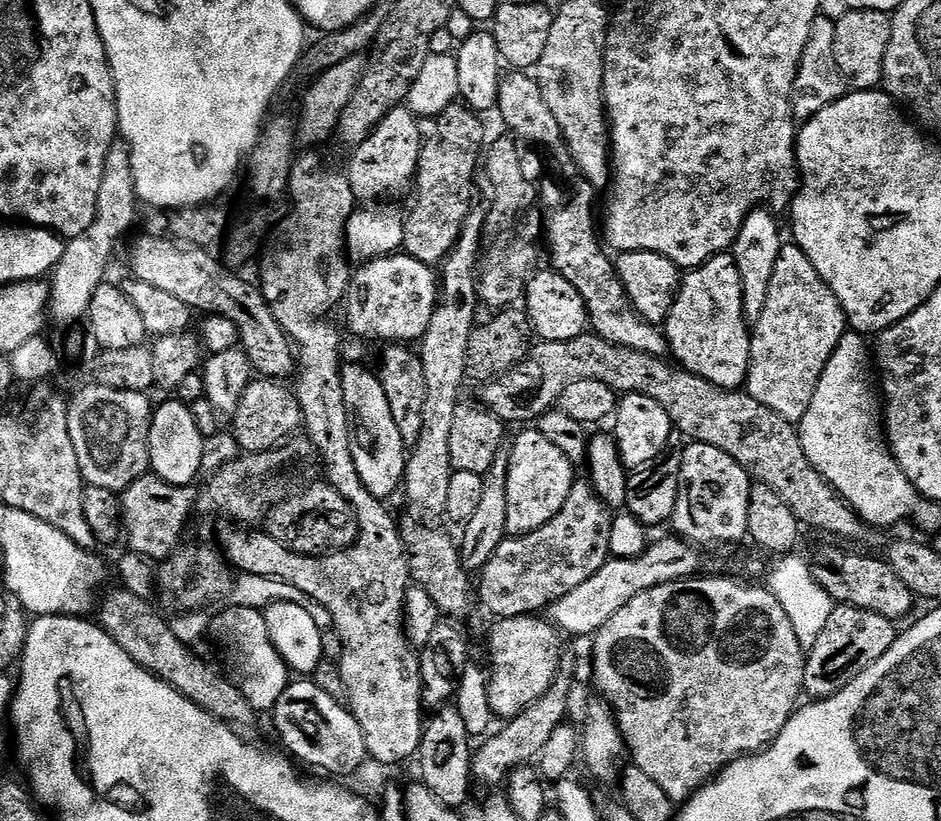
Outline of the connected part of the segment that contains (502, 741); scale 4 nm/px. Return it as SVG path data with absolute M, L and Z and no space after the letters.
M567 662L561 663L557 669L554 682L538 704L526 709L523 714L507 721L506 728L496 733L492 738L487 737L480 748L475 749L472 758L473 779L480 785L492 784L495 780L503 781L505 776L519 766L535 761L542 753L552 732L563 725L563 720L570 706L570 696L574 684L574 672Z

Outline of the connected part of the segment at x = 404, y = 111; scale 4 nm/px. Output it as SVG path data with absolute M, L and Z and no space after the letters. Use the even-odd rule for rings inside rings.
M401 106L386 114L380 125L372 129L366 142L355 145L353 152L356 153L346 167L346 175L357 201L384 200L387 196L400 196L413 187L422 147L420 124L407 107Z

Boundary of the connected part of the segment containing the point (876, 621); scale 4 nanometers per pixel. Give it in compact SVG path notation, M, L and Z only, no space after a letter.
M837 607L832 613L830 622L826 622L825 629L818 637L818 642L815 642L813 648L806 652L804 692L812 695L813 701L829 700L834 694L841 692L851 680L862 675L874 662L878 662L878 658L882 658L892 649L898 639L896 628L897 625L882 614L874 614L870 610L861 608Z

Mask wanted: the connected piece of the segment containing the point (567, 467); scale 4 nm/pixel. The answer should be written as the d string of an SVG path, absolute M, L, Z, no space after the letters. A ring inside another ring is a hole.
M540 431L524 432L512 448L506 471L506 526L509 537L523 537L546 526L562 510L574 483L574 465L558 450L550 446Z

